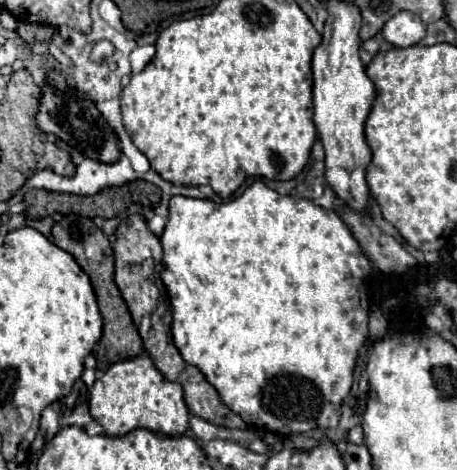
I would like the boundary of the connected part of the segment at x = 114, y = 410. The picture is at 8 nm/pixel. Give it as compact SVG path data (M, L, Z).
M149 357L113 363L105 377L95 381L89 399L91 417L103 425L107 435L125 435L137 427L163 435L183 435L189 429L189 409L179 383L167 381Z

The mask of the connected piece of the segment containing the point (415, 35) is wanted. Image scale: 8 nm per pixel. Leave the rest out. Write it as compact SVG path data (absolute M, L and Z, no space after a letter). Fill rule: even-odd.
M397 13L387 21L383 37L395 47L411 47L425 37L425 27L415 13Z

